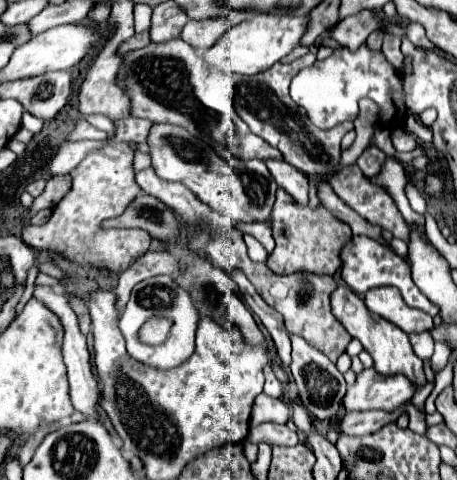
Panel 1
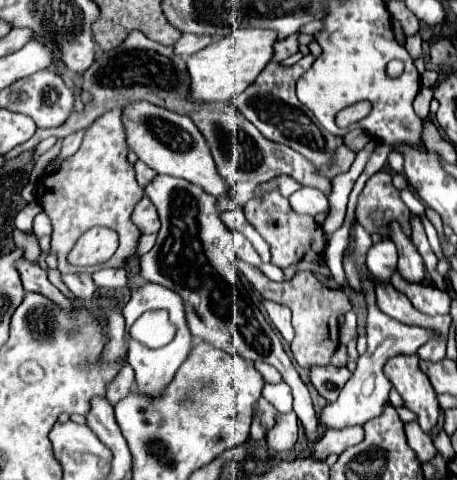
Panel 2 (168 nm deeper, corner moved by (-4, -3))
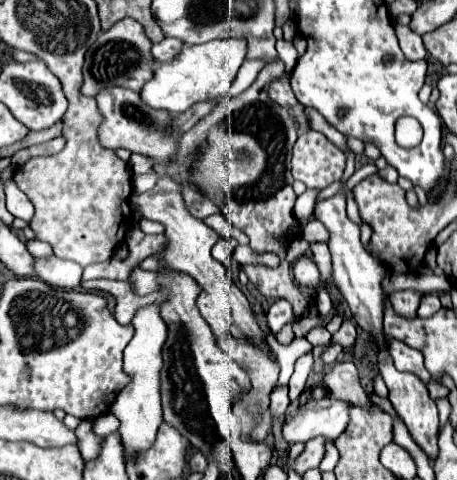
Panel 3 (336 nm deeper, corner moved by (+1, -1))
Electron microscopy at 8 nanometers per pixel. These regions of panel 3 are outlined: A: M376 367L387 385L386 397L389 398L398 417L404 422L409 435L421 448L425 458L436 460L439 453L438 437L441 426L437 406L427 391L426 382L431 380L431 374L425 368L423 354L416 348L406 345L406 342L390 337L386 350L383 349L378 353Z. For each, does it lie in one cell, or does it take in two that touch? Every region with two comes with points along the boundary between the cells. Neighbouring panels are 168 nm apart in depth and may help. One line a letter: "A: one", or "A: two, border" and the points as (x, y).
A: two, border (386, 349), (393, 364), (399, 370), (409, 371), (425, 383)

